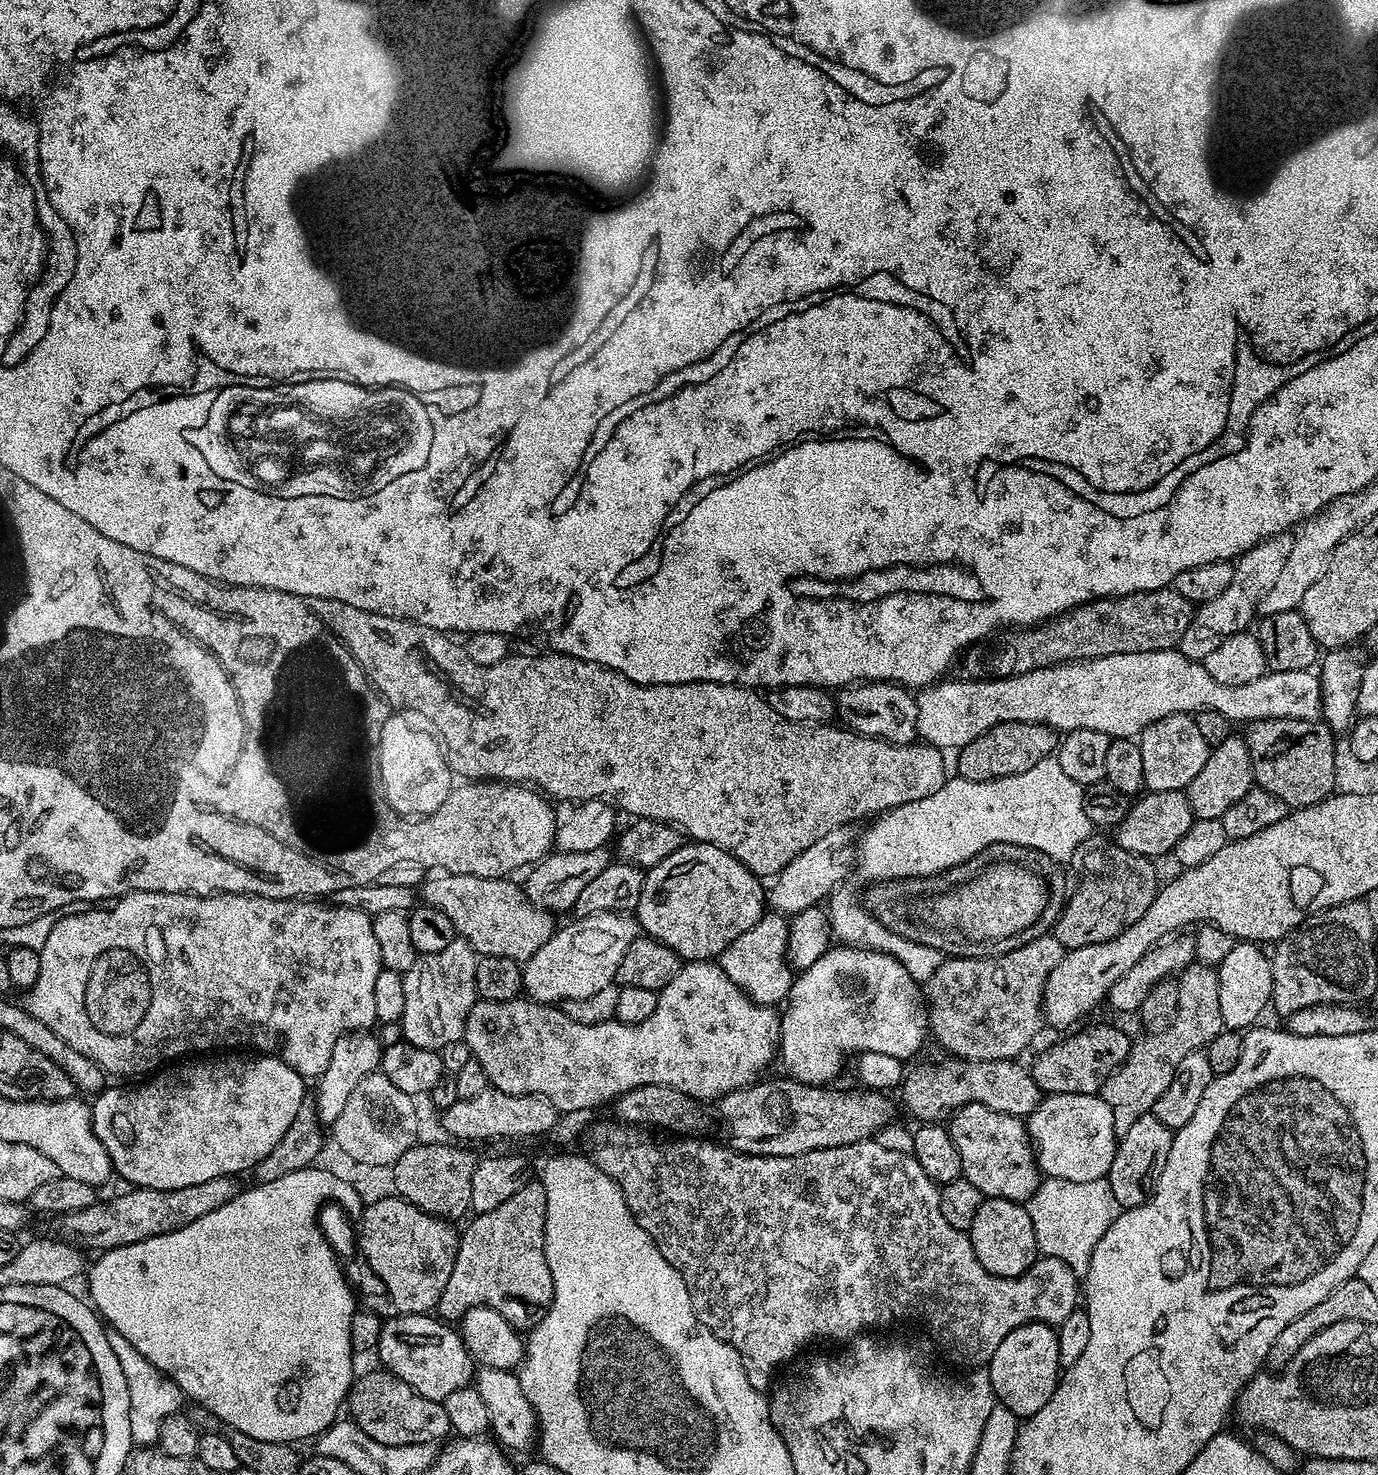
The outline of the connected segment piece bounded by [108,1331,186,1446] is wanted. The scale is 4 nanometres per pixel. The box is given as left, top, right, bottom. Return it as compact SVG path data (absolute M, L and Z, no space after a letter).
M109 1331L108 1341L110 1350L114 1350L114 1355L118 1357L118 1366L122 1366L122 1374L126 1374L126 1390L130 1390L130 1434L133 1445L155 1445L160 1438L162 1422L185 1407L186 1397L171 1376L158 1371L149 1360L142 1358L142 1354L138 1354L138 1350L134 1350L134 1346L122 1338L122 1334Z

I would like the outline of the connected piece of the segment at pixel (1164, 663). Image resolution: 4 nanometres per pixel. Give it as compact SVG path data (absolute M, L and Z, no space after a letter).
M1170 648L1138 654L1110 654L1093 660L1077 660L1075 664L1056 664L1053 668L1030 670L1030 674L1007 676L1004 680L948 679L929 684L927 688L919 689L914 696L919 739L925 745L941 750L965 748L970 742L974 742L974 738L986 734L986 730L1002 722L1045 724L1047 728L1055 728L1060 734L1074 730L1102 730L1102 734L1113 738L1136 738L1146 726L1179 712L1195 714L1214 710L1233 722L1274 718L1315 720L1322 712L1320 677L1315 671L1265 671L1264 675L1254 678L1254 682L1242 682L1242 686L1226 686L1226 682L1218 682L1218 678L1211 676L1201 661L1191 660L1183 651Z

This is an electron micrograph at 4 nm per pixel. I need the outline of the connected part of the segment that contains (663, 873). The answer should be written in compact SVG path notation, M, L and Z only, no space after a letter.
M699 842L684 843L670 854L670 858L662 858L658 866L644 872L642 894L634 910L639 927L653 940L670 946L670 950L678 953L684 962L715 961L727 950L728 944L738 938L738 934L746 934L746 930L750 930L750 926L765 914L766 888L761 877L755 876L743 862L734 858L734 854L722 850L717 844Z

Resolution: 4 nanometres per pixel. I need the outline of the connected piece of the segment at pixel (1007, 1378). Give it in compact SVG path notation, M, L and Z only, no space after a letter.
M1023 1324L1018 1330L1010 1330L998 1350L994 1350L994 1358L986 1371L996 1399L1003 1407L1009 1408L1017 1418L1038 1414L1050 1402L1062 1374L1056 1328L1051 1324Z

